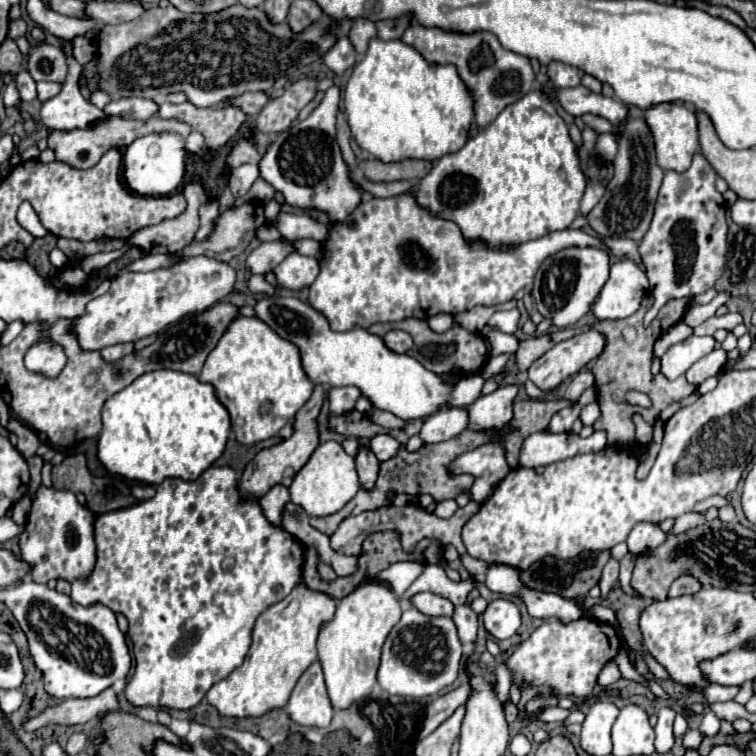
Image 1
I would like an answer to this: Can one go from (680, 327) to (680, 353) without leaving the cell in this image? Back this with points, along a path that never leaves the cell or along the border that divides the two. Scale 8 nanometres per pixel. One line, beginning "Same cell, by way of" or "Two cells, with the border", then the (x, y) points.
Two cells, with the border (660, 358), (665, 355), (665, 352), (671, 346), (679, 344), (679, 342), (683, 342), (689, 336), (694, 335)

